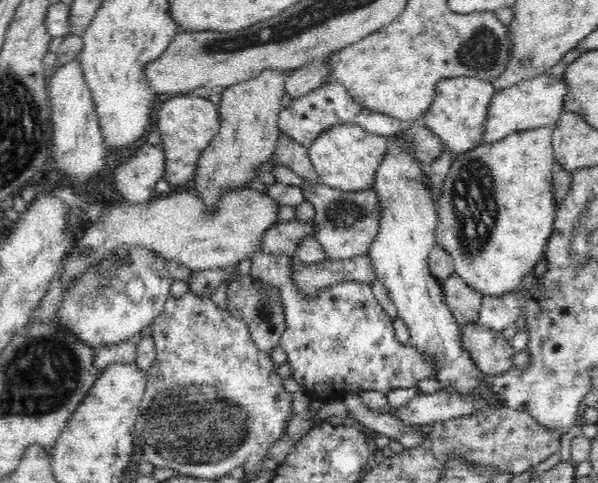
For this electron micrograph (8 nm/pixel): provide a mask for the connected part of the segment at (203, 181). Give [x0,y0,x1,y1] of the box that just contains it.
[192,68,290,215]

